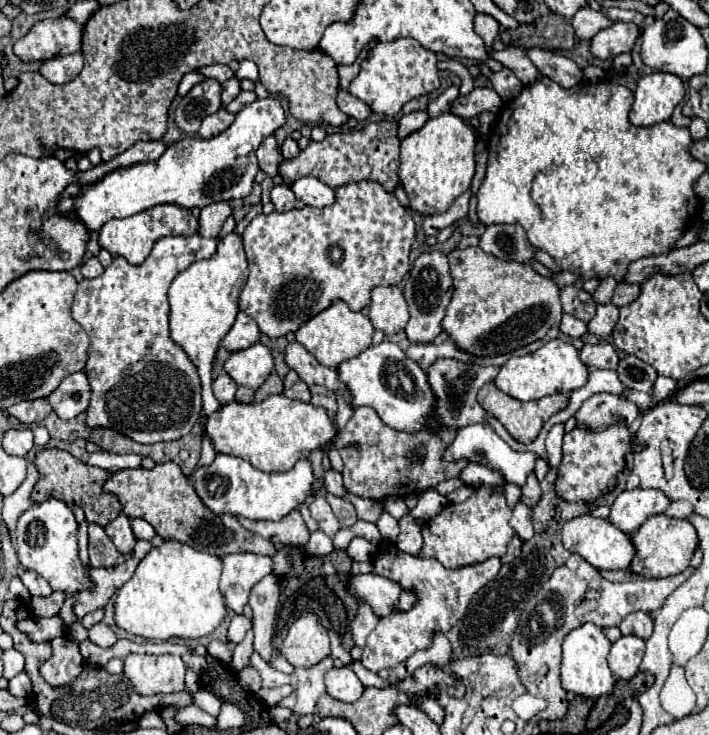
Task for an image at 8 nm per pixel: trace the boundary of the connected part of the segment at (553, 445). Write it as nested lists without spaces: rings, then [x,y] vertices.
[[[555,424],[549,434],[547,434],[547,454],[549,454],[549,464],[557,468],[561,464],[561,442],[563,442],[563,424]]]

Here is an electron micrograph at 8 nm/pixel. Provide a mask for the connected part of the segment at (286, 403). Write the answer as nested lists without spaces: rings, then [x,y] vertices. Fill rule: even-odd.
[[[277,394],[269,396],[261,404],[231,402],[223,406],[207,418],[205,432],[213,438],[217,452],[239,456],[263,472],[285,472],[291,470],[297,460],[309,458],[313,450],[331,444],[337,434],[337,426],[327,416],[325,408]]]

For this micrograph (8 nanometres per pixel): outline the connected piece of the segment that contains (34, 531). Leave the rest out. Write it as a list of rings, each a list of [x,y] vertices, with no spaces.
[[[49,498],[21,514],[15,542],[21,566],[43,576],[53,590],[63,590],[65,596],[73,596],[75,592],[91,590],[95,586],[89,576],[89,568],[85,568],[79,558],[77,522],[73,510],[63,500]]]

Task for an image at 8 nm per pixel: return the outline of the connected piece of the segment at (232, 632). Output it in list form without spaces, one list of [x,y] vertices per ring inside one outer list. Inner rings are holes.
[[[233,616],[227,630],[227,640],[233,644],[239,644],[245,638],[245,632],[249,628],[251,628],[251,620],[247,620],[245,616]]]

